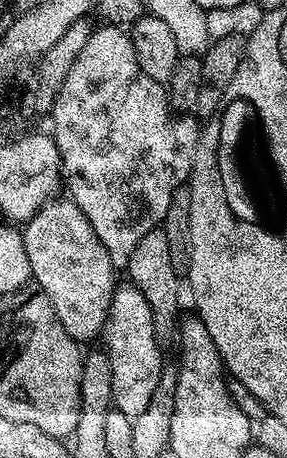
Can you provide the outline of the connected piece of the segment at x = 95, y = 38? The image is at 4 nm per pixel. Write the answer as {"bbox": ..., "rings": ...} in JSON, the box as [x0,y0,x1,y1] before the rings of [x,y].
{"bbox":[50,24,201,271],"rings":[[[107,24],[93,29],[51,106],[50,133],[60,153],[63,189],[68,189],[67,197],[90,220],[94,236],[102,240],[102,248],[117,271],[127,271],[130,252],[138,240],[163,223],[174,192],[191,179],[201,127],[192,122],[172,122],[172,114],[167,89],[142,72],[131,37],[121,27]]]}

